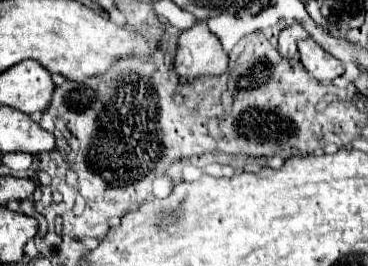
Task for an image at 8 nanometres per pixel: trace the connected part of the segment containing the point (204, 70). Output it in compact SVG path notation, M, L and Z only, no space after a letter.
M195 21L191 29L179 35L175 71L187 81L223 75L227 71L227 55L223 53L219 39L207 29L205 23Z

